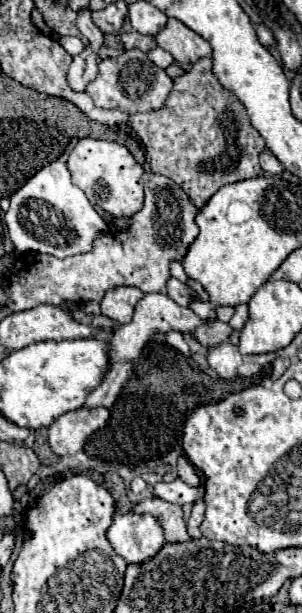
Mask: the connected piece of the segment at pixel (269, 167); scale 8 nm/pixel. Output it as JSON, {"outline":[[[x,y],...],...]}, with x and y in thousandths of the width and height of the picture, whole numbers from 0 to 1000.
{"outline":[[[874,243],[874,246],[861,250],[861,272],[868,272],[881,282],[901,282],[901,285],[934,282],[934,269],[927,269],[927,263],[921,263],[887,243]]]}

